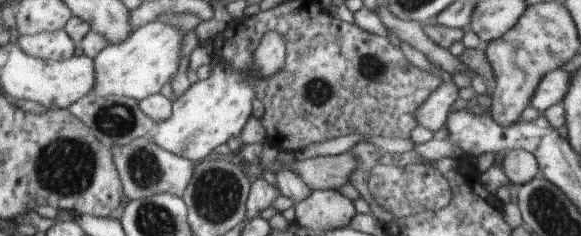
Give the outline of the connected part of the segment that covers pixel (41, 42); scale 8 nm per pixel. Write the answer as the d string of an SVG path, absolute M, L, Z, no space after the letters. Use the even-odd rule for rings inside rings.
M63 29L38 33L29 37L20 36L17 43L30 56L44 60L70 60L80 52L79 46L73 42L73 38Z

